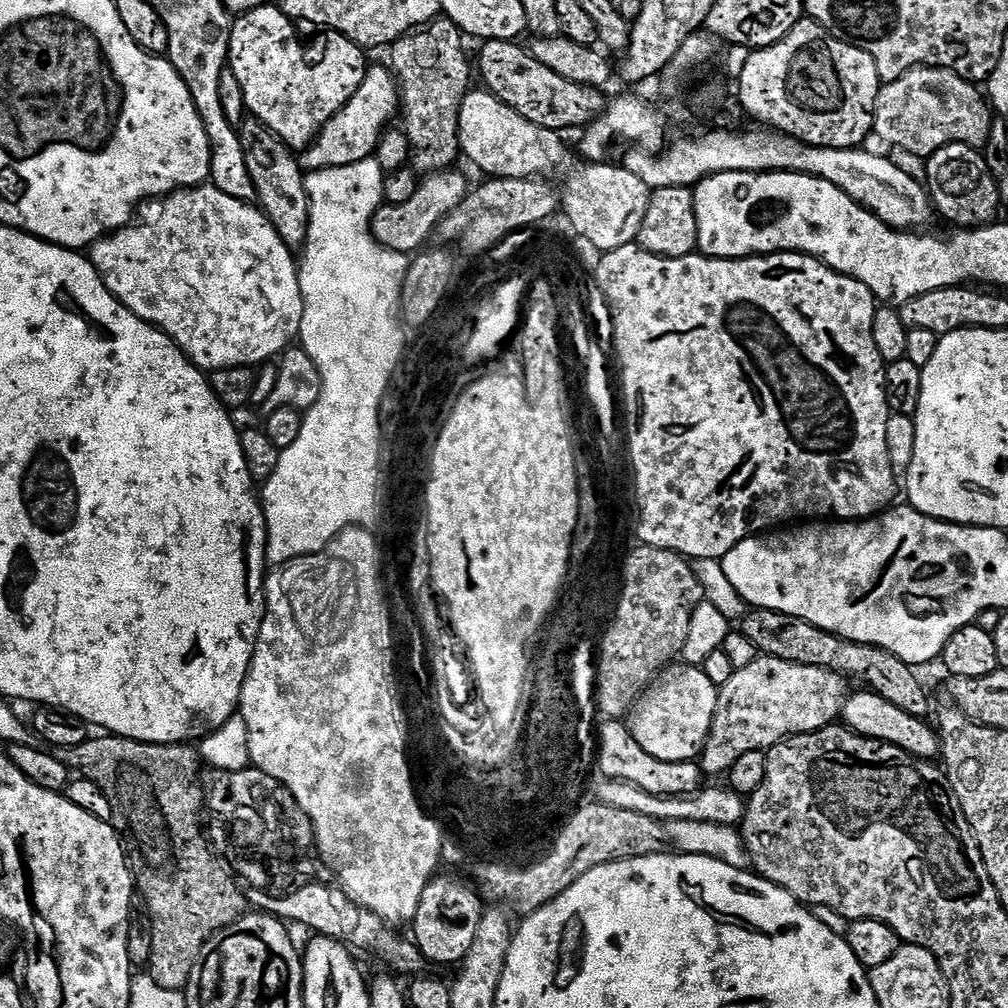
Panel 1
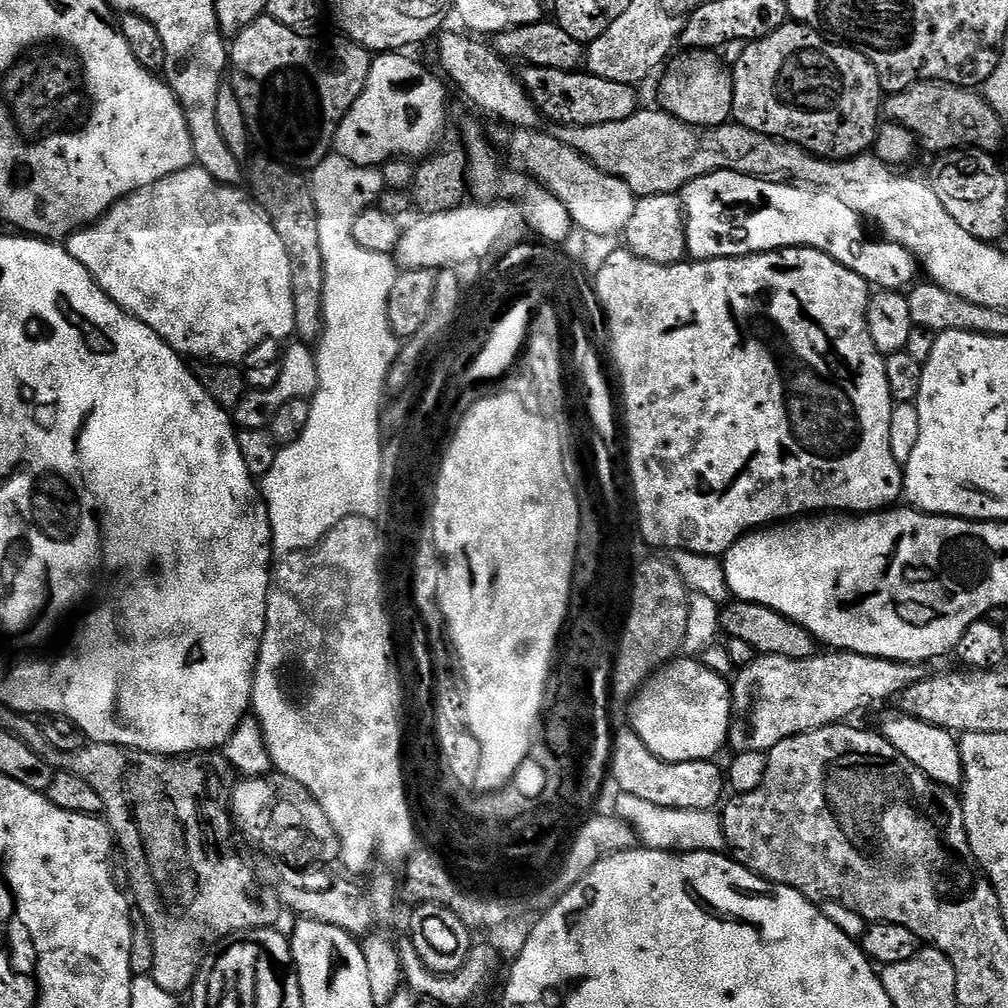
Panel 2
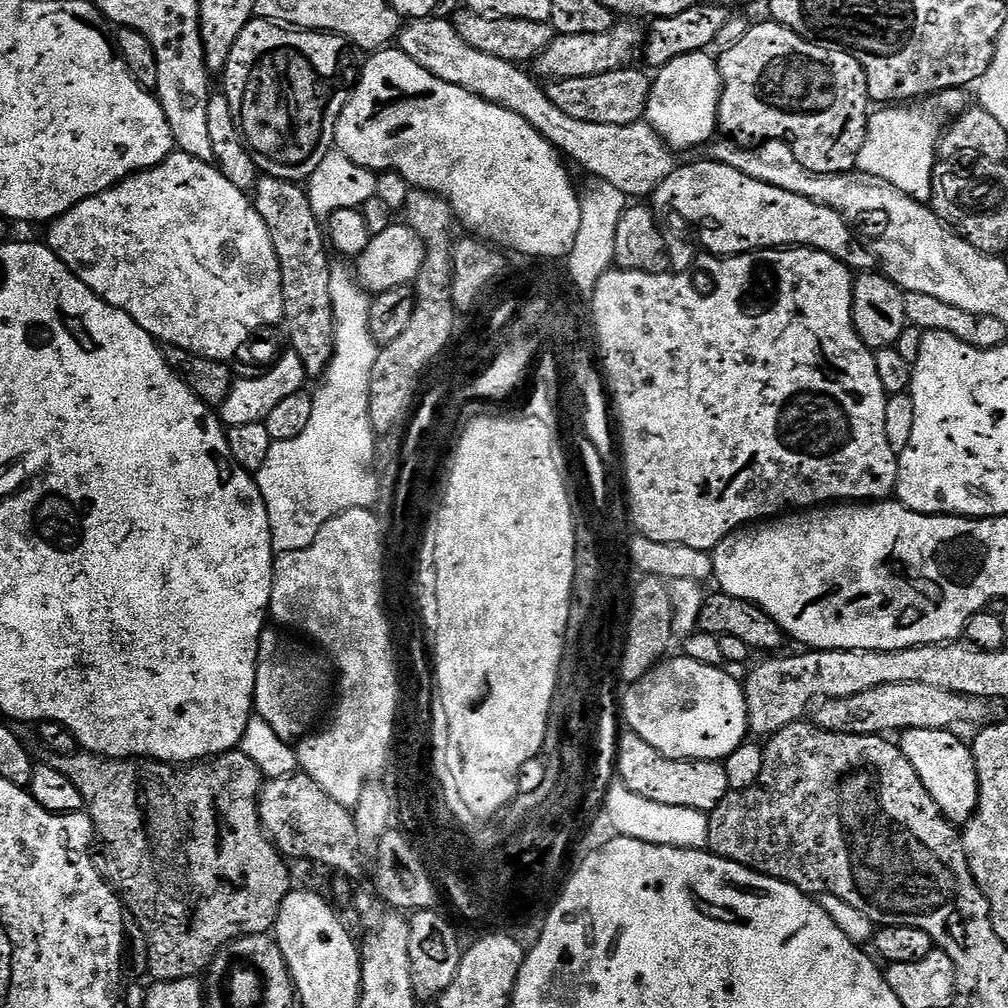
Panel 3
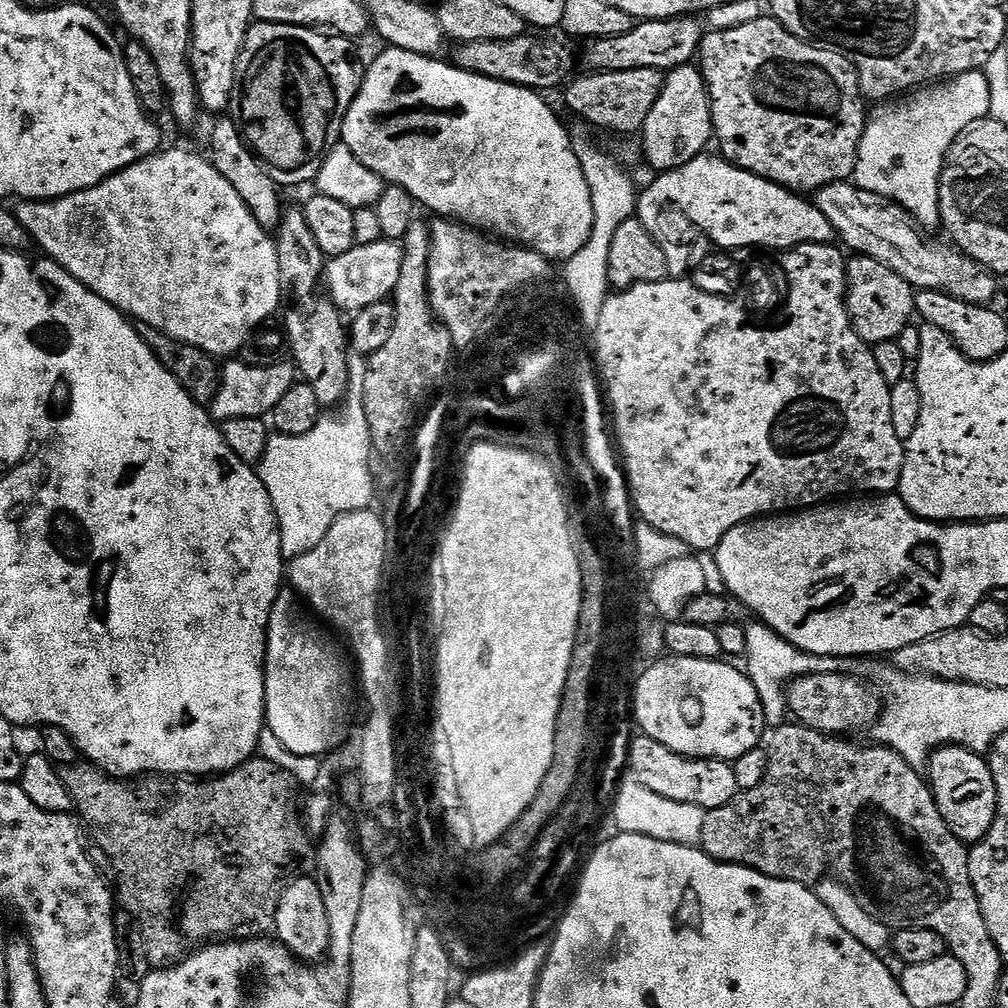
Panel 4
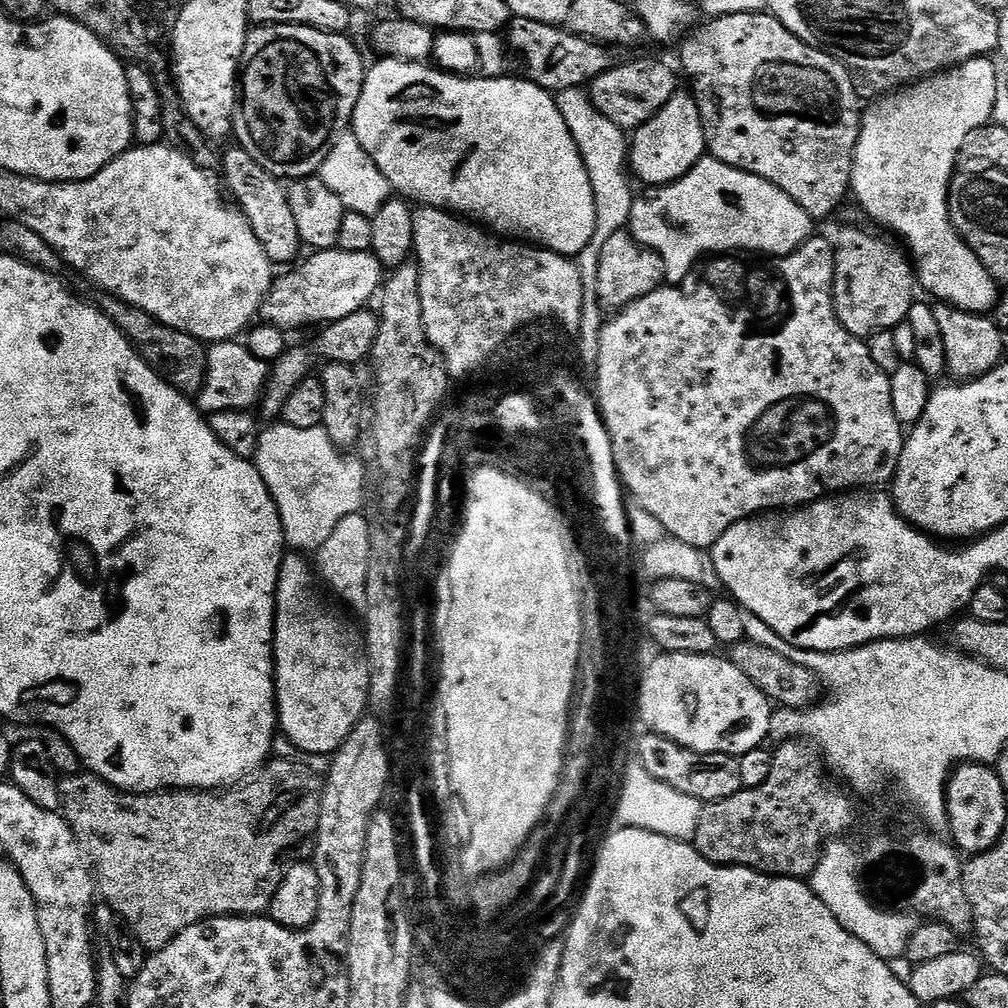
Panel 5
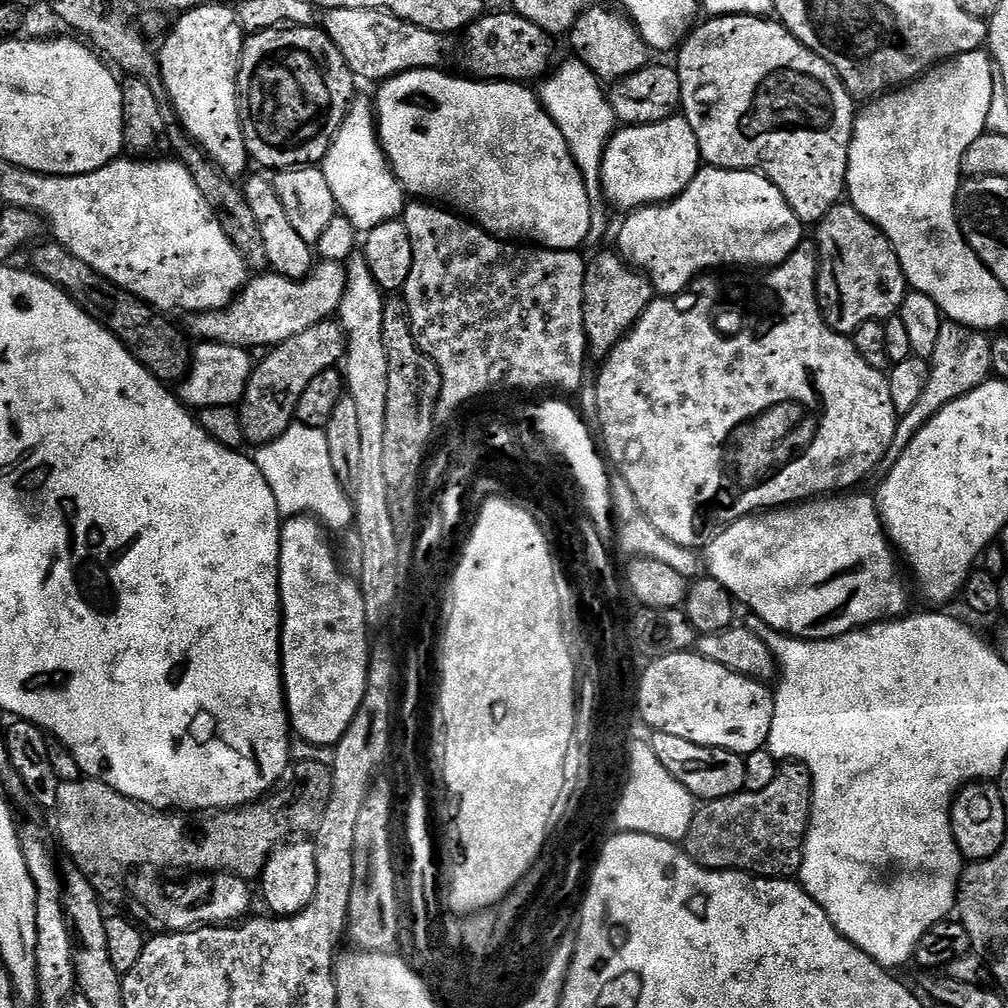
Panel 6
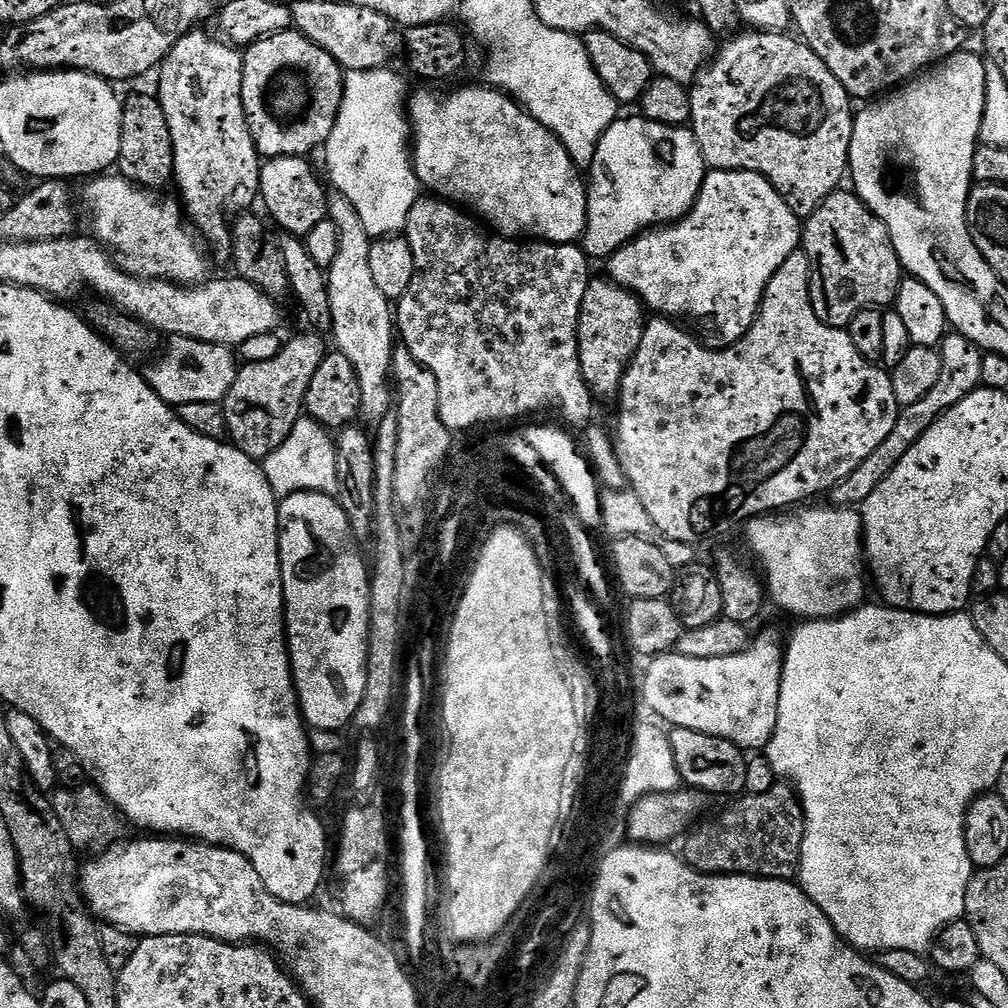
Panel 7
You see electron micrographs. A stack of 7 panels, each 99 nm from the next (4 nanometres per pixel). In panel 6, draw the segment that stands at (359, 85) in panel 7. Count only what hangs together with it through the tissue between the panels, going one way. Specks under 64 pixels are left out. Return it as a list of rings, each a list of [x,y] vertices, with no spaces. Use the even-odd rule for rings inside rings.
[[[353,99],[342,126],[322,161],[326,182],[334,193],[336,207],[356,227],[357,233],[367,234],[382,222],[397,219],[406,207],[406,193],[392,173],[386,154],[376,135],[376,117],[371,103]]]

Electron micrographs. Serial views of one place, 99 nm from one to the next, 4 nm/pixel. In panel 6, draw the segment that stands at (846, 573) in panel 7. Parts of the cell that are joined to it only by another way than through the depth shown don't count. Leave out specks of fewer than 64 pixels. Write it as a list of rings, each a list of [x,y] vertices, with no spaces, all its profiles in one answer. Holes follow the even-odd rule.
[[[828,494],[735,520],[708,541],[707,575],[722,582],[732,599],[743,607],[745,604],[755,619],[766,622],[775,632],[797,636],[800,640],[838,638],[856,628],[903,617],[909,611],[905,573],[888,541],[875,495],[852,495],[856,494]]]

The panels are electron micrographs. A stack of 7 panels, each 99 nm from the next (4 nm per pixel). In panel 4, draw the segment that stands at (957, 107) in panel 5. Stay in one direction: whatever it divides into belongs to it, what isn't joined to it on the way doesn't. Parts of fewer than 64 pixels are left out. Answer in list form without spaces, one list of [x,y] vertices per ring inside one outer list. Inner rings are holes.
[[[983,71],[967,72],[943,82],[921,86],[891,102],[873,107],[864,125],[860,149],[856,155],[854,183],[861,193],[884,202],[899,204],[921,229],[941,227],[940,182],[945,175],[948,151],[952,144],[974,122],[985,119],[990,113],[990,86]]]

